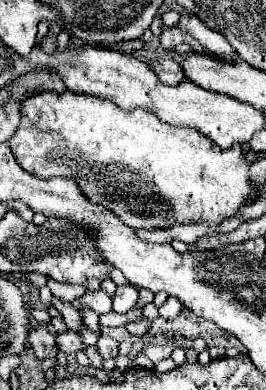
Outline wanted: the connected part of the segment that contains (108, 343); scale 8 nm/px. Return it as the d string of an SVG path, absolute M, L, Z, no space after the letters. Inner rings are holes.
M99 336L99 342L95 344L95 348L103 358L115 358L117 356L117 342L109 336Z

